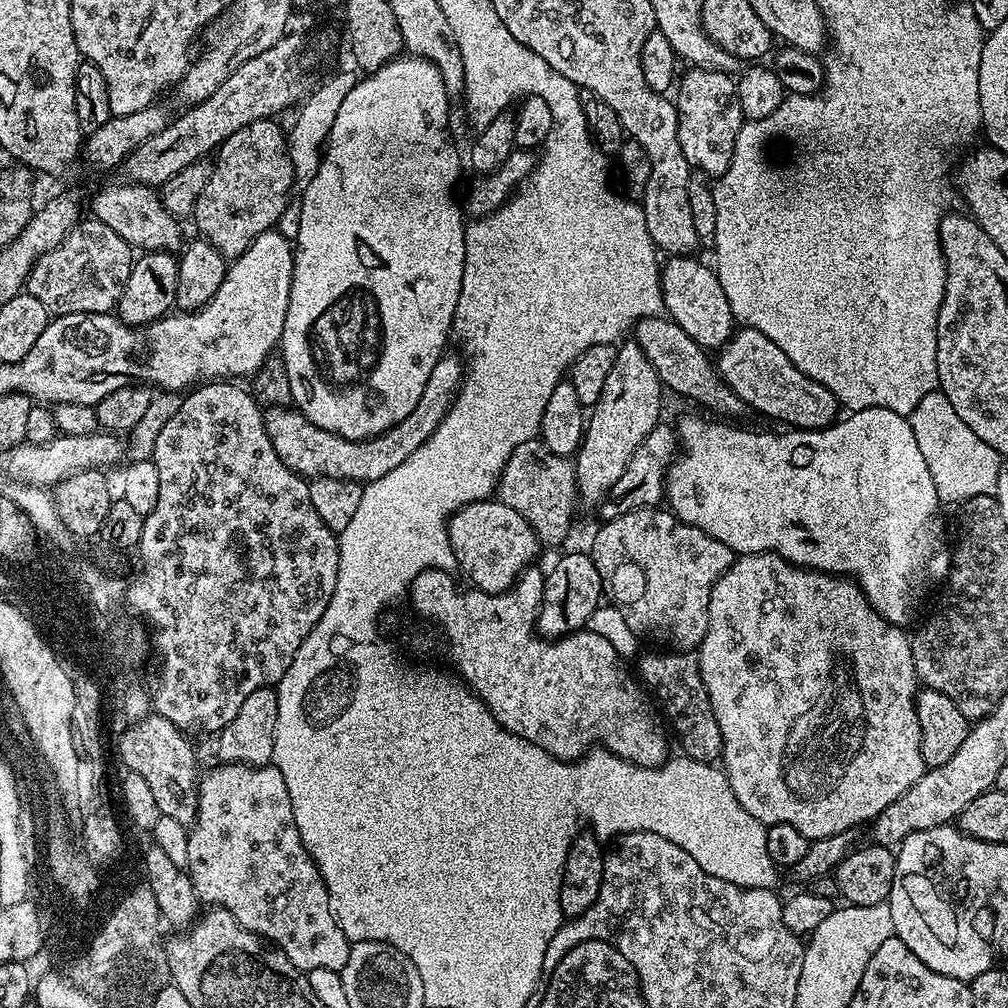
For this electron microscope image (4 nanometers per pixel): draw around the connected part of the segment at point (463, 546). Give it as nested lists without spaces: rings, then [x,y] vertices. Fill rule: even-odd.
[[[499,498],[479,500],[473,504],[463,504],[454,515],[448,517],[448,538],[452,553],[459,571],[464,571],[473,580],[475,587],[482,592],[504,592],[516,583],[524,569],[533,563],[536,551],[542,548],[540,539],[534,534],[530,522],[518,514],[518,510],[510,510]]]

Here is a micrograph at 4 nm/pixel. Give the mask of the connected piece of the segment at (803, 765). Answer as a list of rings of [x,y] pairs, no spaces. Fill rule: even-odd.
[[[749,552],[740,554],[733,559],[725,572],[717,576],[712,584],[712,589],[708,595],[708,625],[706,626],[706,634],[702,638],[698,649],[698,659],[700,661],[700,678],[704,683],[704,689],[708,695],[710,706],[714,710],[714,718],[718,722],[718,730],[722,736],[722,771],[728,776],[730,782],[730,790],[734,790],[734,798],[738,798],[738,802],[742,806],[742,810],[746,810],[746,814],[754,814],[754,818],[758,818],[758,822],[763,824],[789,824],[794,826],[794,830],[799,830],[808,841],[821,840],[822,838],[830,838],[834,834],[842,834],[843,832],[851,832],[859,829],[859,824],[867,825],[876,819],[882,810],[886,810],[886,806],[890,806],[890,802],[894,802],[902,794],[906,794],[906,790],[910,790],[910,786],[914,786],[914,782],[918,782],[918,778],[926,770],[926,765],[922,754],[920,753],[920,727],[918,726],[918,714],[916,713],[916,693],[918,691],[918,681],[916,679],[916,668],[912,665],[912,641],[906,635],[905,629],[895,624],[889,624],[879,616],[877,612],[870,606],[870,602],[864,597],[864,591],[861,590],[859,584],[851,578],[845,578],[827,572],[815,572],[813,568],[800,568],[797,564],[791,564],[786,558],[782,558],[777,552]]]

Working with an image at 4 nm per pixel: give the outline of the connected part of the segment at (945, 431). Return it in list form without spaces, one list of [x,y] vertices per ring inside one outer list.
[[[937,390],[926,394],[926,398],[914,406],[908,421],[914,430],[918,450],[922,450],[922,458],[926,458],[926,466],[930,468],[930,478],[934,478],[934,486],[945,505],[959,505],[970,497],[995,493],[1002,459],[1000,453],[987,446],[970,426],[966,426],[943,392]]]

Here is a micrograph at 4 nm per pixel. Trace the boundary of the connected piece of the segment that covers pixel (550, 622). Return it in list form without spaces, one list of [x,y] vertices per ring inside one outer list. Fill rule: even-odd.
[[[587,551],[568,552],[552,569],[547,569],[540,594],[540,609],[536,615],[537,633],[544,638],[559,638],[567,636],[569,632],[579,632],[587,625],[590,614],[594,614],[594,610],[599,608],[601,603],[600,569],[594,566],[591,555]]]

